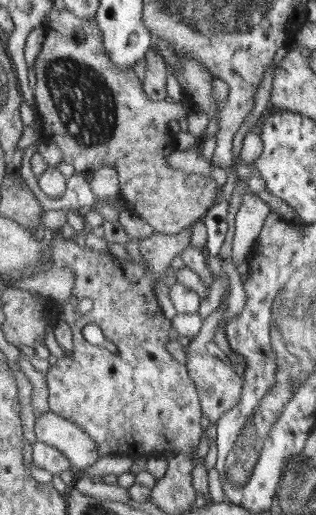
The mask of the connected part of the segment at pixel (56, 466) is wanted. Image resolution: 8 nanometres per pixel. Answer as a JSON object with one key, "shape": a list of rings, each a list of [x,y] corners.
{"shape":[[[35,442],[32,458],[35,467],[41,467],[53,474],[51,484],[55,485],[55,489],[59,489],[61,496],[66,495],[70,487],[62,481],[59,474],[67,469],[74,469],[66,454],[61,453],[55,446]]]}

